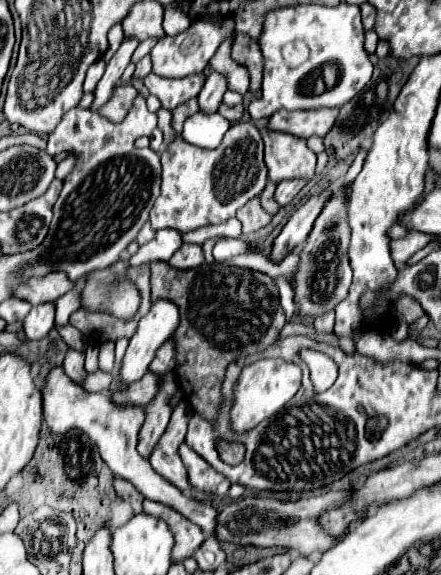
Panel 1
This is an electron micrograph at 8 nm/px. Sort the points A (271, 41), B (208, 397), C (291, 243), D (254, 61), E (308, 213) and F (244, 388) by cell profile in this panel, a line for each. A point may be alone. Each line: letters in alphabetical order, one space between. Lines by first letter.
A
B
C E
D
F

